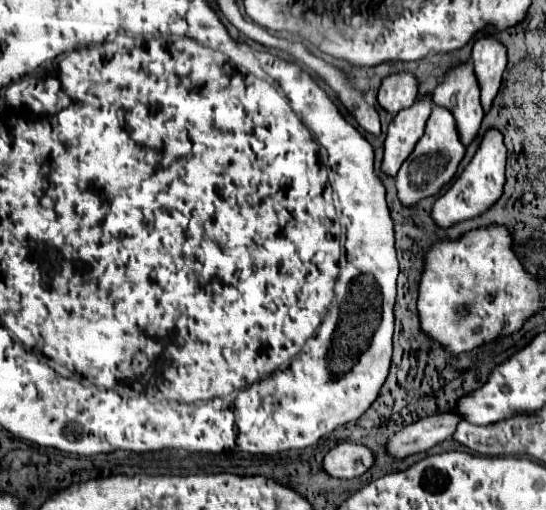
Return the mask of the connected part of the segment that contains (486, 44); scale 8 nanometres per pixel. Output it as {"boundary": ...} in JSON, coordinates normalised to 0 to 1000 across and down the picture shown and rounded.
{"boundary":[[[886,73],[883,80],[872,80],[864,92],[864,120],[868,120],[868,139],[875,147],[879,178],[883,178],[886,218],[897,214],[901,194],[912,182],[919,143],[930,124],[927,104],[930,104],[927,92],[905,73]]]}

